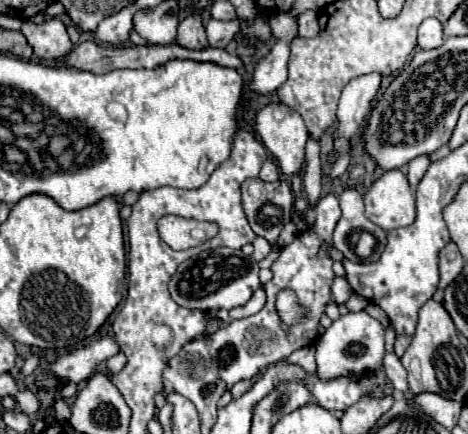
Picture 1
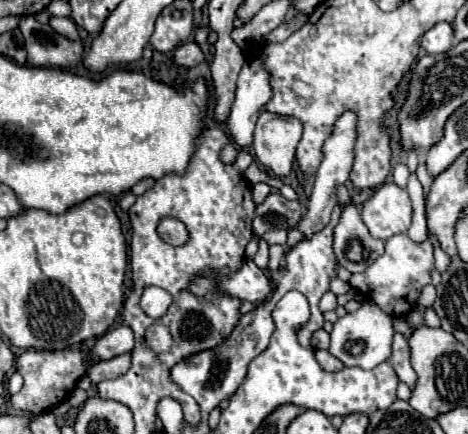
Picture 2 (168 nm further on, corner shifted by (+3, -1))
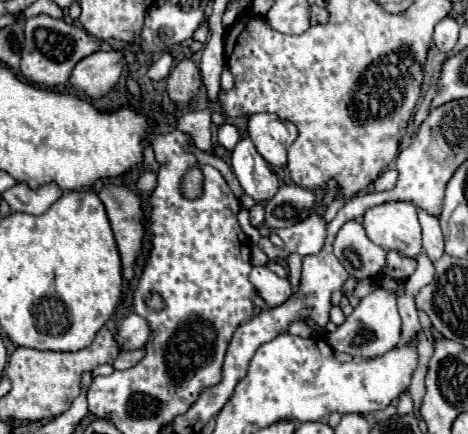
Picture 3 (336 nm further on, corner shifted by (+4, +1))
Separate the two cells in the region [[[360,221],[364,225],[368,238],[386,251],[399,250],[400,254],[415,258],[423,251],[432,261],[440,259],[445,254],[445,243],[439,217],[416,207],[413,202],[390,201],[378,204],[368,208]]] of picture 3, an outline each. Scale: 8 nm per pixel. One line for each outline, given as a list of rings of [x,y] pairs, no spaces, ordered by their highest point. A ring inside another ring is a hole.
[[[390,201],[368,208],[360,220],[368,238],[382,246],[384,250],[399,250],[400,254],[418,257],[423,251],[421,238],[421,224],[416,205],[408,201]]]
[[[422,208],[417,209],[417,214],[421,224],[423,252],[426,252],[432,261],[438,260],[445,254],[445,243],[439,217],[433,216]]]

